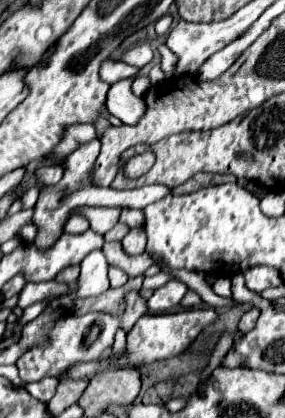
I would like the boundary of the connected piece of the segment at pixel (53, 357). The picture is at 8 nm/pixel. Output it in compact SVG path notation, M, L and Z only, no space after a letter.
M132 290L126 294L124 298L126 306L122 310L120 316L114 314L106 314L106 312L92 312L92 314L84 314L84 316L76 316L72 312L64 312L56 318L54 328L48 332L48 342L38 344L28 348L20 360L16 362L16 368L20 372L20 378L24 382L38 382L44 376L54 376L60 378L66 370L70 370L74 364L80 362L94 362L100 358L100 354L106 348L112 348L114 344L114 336L118 332L118 328L122 328L126 334L132 330L132 326L136 324L136 320L140 316L144 316L148 312L146 306L146 298L140 296L140 292Z

